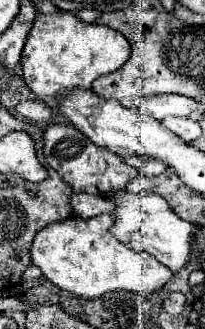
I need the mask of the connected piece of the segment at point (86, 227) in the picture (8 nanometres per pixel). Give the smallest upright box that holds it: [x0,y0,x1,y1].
[30,214,172,298]

